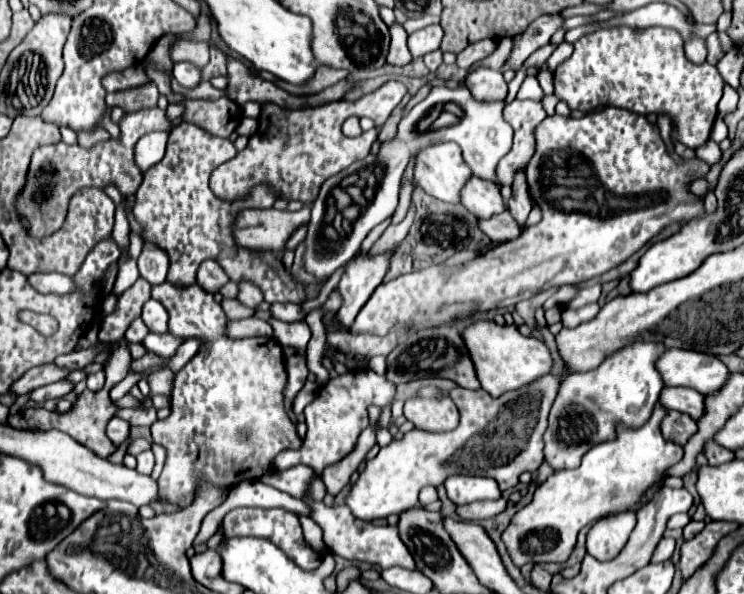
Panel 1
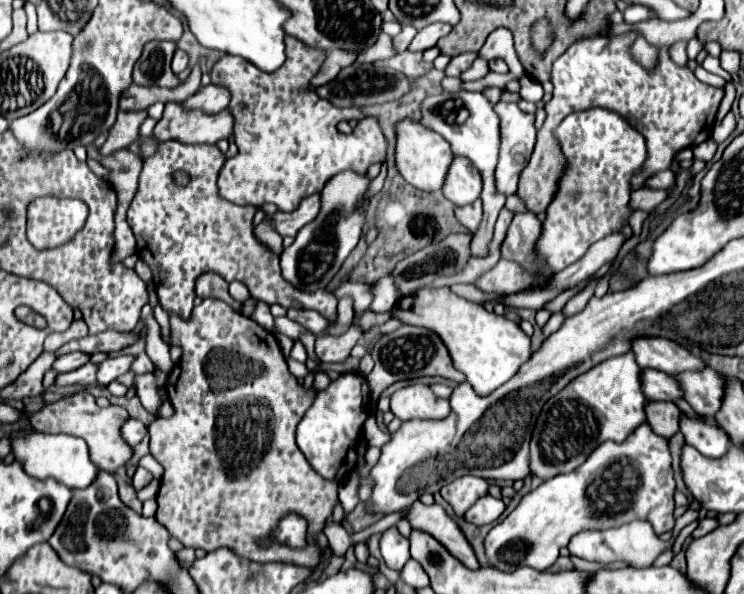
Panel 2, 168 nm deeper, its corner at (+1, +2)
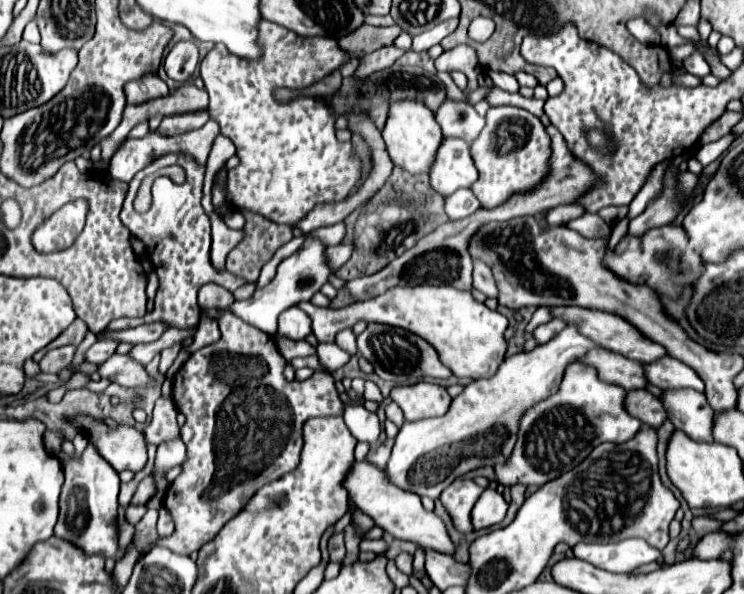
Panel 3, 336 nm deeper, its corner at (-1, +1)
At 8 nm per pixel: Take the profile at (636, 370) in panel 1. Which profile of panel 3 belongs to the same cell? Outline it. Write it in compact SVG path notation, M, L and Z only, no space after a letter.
M569 365L561 389L549 399L531 407L519 427L519 439L507 465L497 465L497 481L501 485L545 485L551 479L577 467L597 445L611 441L623 443L635 437L641 421L635 421L623 405L627 391L621 385L611 385L599 379L597 369L589 365Z

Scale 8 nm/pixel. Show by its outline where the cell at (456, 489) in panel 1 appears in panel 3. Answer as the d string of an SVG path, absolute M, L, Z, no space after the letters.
M455 479L443 493L441 493L441 503L445 509L451 513L455 527L461 533L469 533L471 527L471 509L483 489L471 481L471 479Z

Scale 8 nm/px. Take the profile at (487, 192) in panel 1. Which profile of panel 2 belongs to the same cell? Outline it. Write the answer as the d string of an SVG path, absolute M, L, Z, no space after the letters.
M453 156L453 162L447 170L443 182L443 194L455 206L471 204L481 194L481 174L477 168L463 156Z

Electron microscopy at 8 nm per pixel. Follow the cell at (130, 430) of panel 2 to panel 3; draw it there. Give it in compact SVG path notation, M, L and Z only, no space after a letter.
M159 397L153 409L153 419L143 429L145 441L159 445L161 441L179 437L179 425L175 421L175 415L177 415L177 409L171 397Z

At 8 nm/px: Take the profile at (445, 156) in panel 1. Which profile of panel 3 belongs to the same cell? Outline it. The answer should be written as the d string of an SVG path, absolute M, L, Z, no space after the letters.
M419 101L391 103L389 117L387 117L387 123L383 129L383 139L385 139L391 161L411 175L429 175L431 161L435 161L435 153L437 153L439 145L443 143L441 127L435 121L433 111L427 109Z

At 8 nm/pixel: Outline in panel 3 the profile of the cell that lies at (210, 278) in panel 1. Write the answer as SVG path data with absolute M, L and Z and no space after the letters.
M207 283L207 285L203 285L203 287L199 289L199 305L201 305L203 309L215 309L215 307L225 309L225 307L229 307L233 301L235 301L233 295L231 295L227 289L223 289L221 285Z

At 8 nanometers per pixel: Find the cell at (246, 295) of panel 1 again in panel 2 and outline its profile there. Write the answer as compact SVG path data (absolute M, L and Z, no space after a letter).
M259 302L257 304L257 312L251 316L257 324L261 324L265 330L273 330L273 326L275 326L275 318L271 316L271 312L269 312L269 306L265 304L265 302Z

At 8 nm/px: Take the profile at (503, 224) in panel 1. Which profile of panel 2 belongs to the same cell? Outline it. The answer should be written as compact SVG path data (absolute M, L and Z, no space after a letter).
M475 200L473 204L455 208L455 216L457 216L457 220L459 220L469 232L475 232L475 230L479 228L479 222L481 222L481 216L483 216L481 200Z

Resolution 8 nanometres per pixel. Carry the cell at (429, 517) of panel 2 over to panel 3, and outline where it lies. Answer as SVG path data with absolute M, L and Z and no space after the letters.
M355 461L349 477L347 477L347 491L353 497L353 503L357 505L357 509L361 509L365 515L369 515L375 525L379 525L383 531L391 533L397 539L405 539L405 541L413 541L417 545L421 545L423 549L433 549L445 555L453 555L455 553L455 545L451 543L451 537L447 535L445 523L441 521L441 517L435 511L427 511L421 505L421 499L415 493L397 489L395 485L391 485L385 479L385 473L379 471L375 465L367 463L367 461Z

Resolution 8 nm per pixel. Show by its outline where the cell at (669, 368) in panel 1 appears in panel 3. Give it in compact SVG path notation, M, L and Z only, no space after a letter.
M553 307L553 317L563 317L567 323L575 323L579 325L579 331L593 339L595 343L599 343L601 347L613 351L613 353L619 353L627 359L633 359L633 361L639 361L639 363L653 363L653 361L659 361L667 355L667 349L655 341L651 341L649 337L645 337L635 325L631 325L627 319L623 319L621 315L617 313L605 313L605 311L591 311L591 309L579 309L579 307L563 307L563 309L557 309Z

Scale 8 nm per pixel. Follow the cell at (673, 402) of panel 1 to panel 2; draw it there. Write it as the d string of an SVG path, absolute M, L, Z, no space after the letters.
M653 368L641 370L641 390L647 400L677 400L681 398L679 384L665 372L657 372Z

